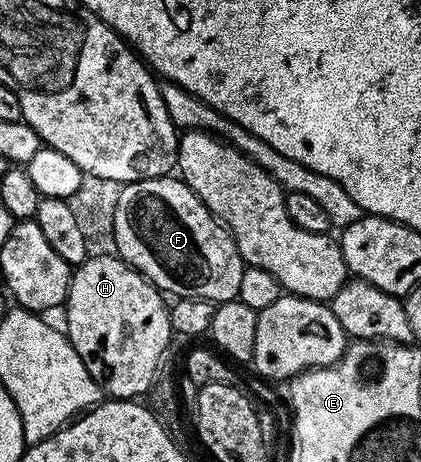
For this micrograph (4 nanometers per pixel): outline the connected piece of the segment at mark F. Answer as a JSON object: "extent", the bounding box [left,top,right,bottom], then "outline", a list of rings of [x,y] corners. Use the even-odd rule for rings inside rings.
{"extent":[115,174,247,305],"outline":[[[172,174],[122,186],[119,205],[115,205],[115,245],[116,254],[144,275],[158,291],[173,294],[177,299],[205,299],[214,305],[237,299],[239,281],[247,266],[225,224],[205,208],[203,201],[199,201],[197,194],[181,178]]]}

